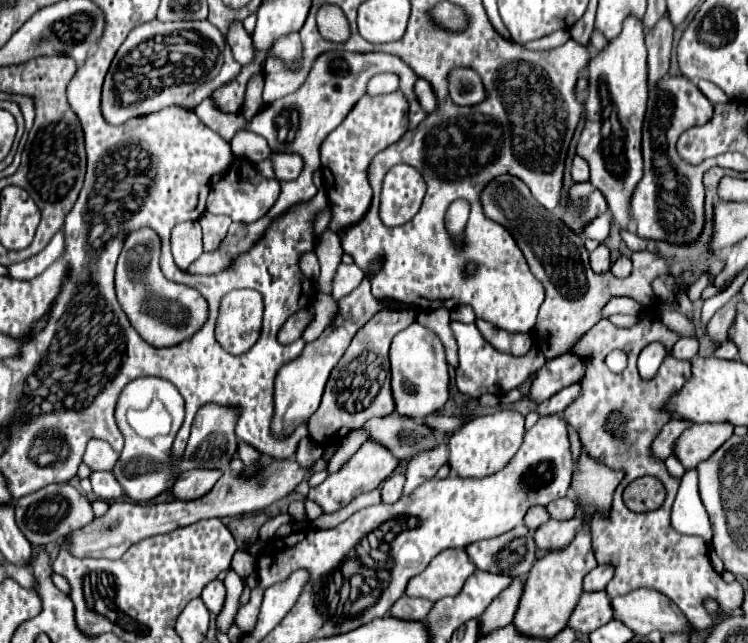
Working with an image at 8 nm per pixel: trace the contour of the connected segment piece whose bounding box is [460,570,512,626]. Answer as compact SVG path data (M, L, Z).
M476 570L460 590L460 626L470 618L480 618L488 604L510 584L510 576L484 574L482 570Z

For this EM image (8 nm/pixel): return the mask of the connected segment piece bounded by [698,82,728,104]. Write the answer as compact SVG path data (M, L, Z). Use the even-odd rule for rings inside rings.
M698 82L698 88L712 100L712 104L728 102L728 96L718 86L712 86L712 82Z

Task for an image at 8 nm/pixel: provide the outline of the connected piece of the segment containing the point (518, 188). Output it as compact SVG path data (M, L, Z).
M504 174L488 184L482 192L482 208L488 218L502 224L514 236L516 244L526 256L532 274L546 288L546 300L536 322L538 332L534 332L536 344L546 360L566 354L576 338L580 338L580 334L586 334L596 322L600 322L602 308L610 298L630 296L636 302L648 306L654 300L650 286L652 280L670 272L666 260L660 254L646 250L634 252L634 272L624 280L616 278L612 272L592 272L588 264L588 250L584 248L582 238L572 234L572 230L568 230L556 214L548 212L536 200L532 200L528 186L514 176Z

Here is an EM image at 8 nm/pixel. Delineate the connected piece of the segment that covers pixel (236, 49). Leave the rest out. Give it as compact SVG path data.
M232 22L228 30L230 30L230 32L226 34L226 40L228 40L228 44L230 44L232 52L234 52L234 58L236 58L242 66L250 64L250 62L252 62L252 38L250 38L248 32L244 30L242 22Z

